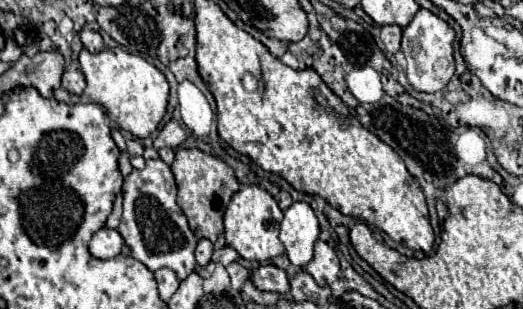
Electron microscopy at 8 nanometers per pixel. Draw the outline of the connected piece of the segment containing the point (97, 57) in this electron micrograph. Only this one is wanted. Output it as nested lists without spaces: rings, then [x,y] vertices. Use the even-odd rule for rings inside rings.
[[[84,48],[78,62],[88,84],[84,94],[90,96],[92,102],[100,104],[120,130],[126,130],[136,138],[148,138],[156,132],[168,108],[170,86],[154,64],[140,56],[128,54],[122,48],[104,48],[100,54],[92,54]]]

